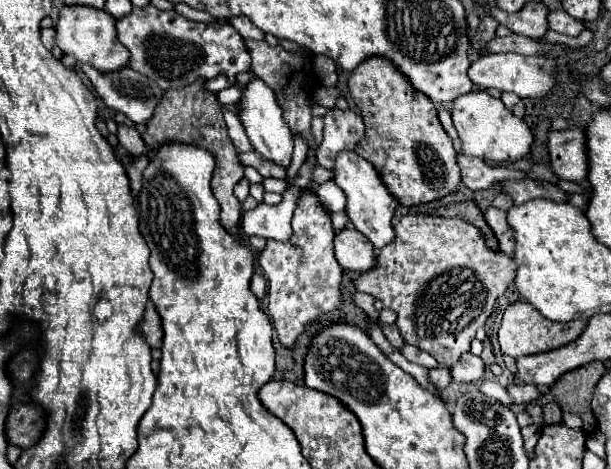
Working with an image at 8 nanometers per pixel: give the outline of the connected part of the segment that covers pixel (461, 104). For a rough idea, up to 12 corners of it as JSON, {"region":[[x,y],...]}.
{"region":[[500,98],[454,100],[462,154],[502,164],[530,154],[534,136]]}

